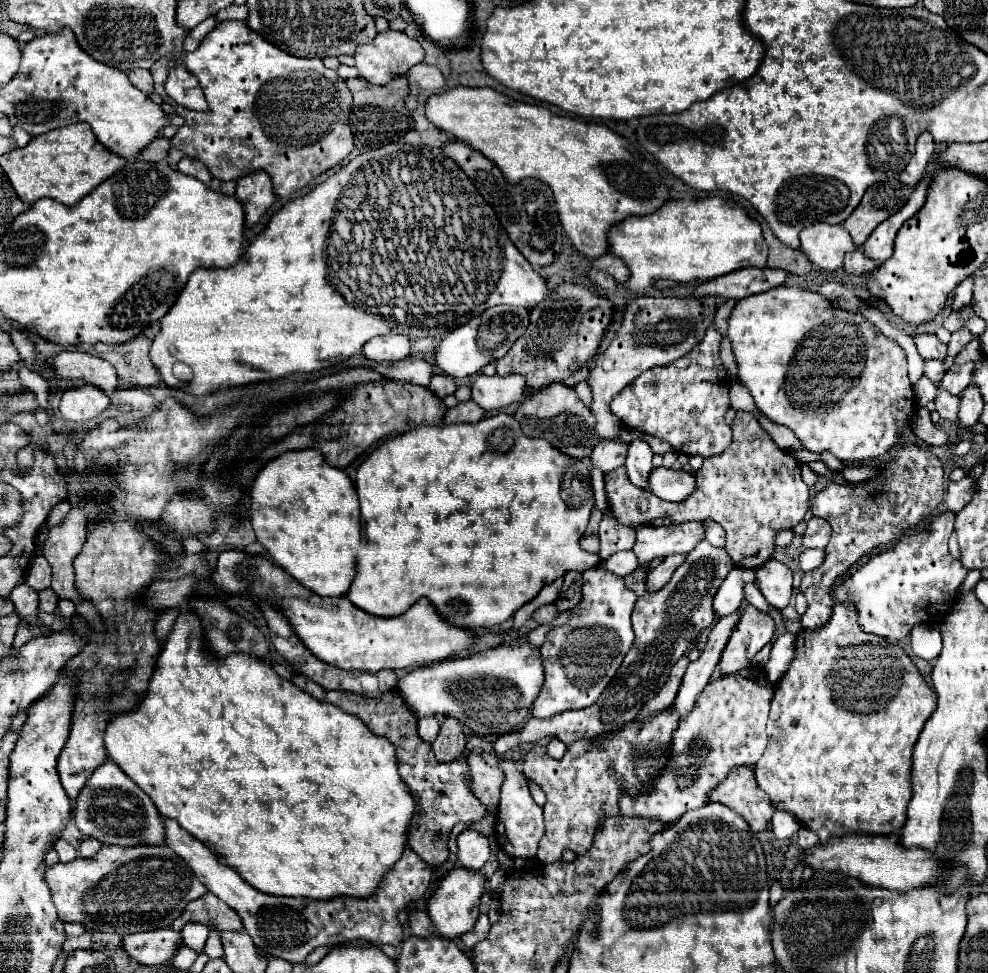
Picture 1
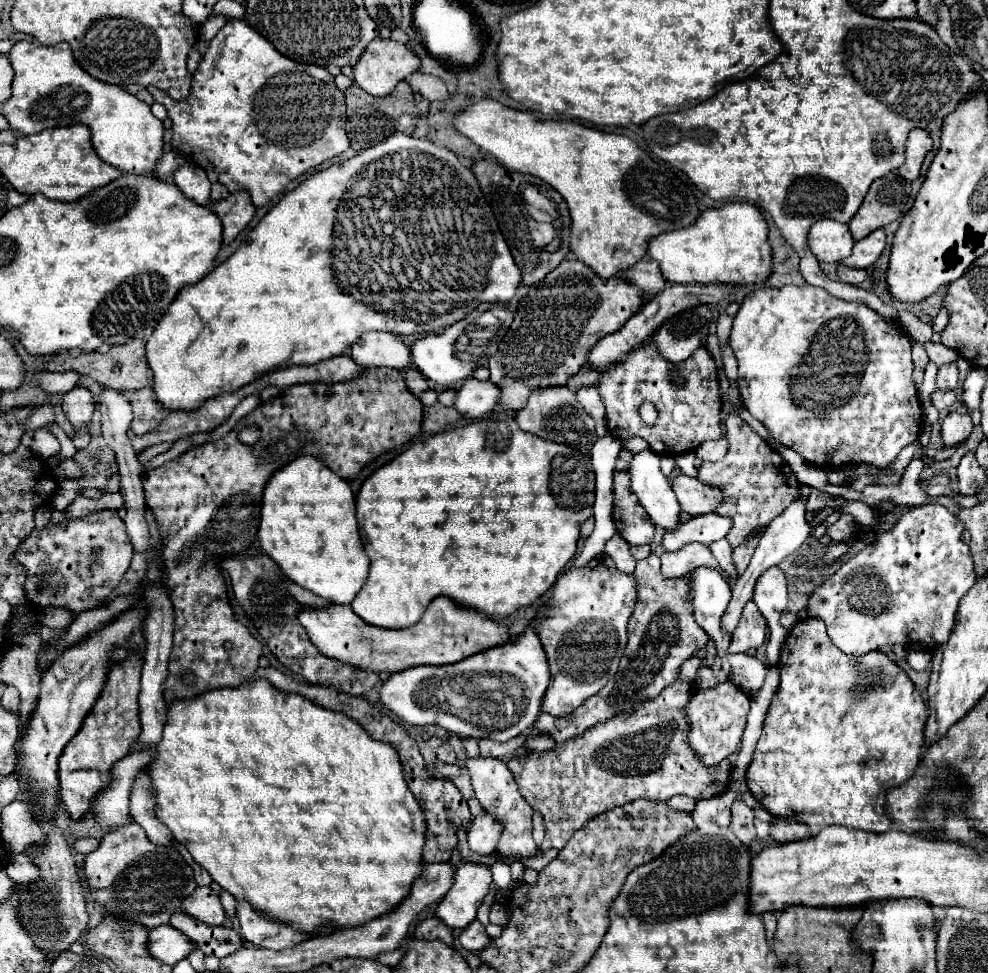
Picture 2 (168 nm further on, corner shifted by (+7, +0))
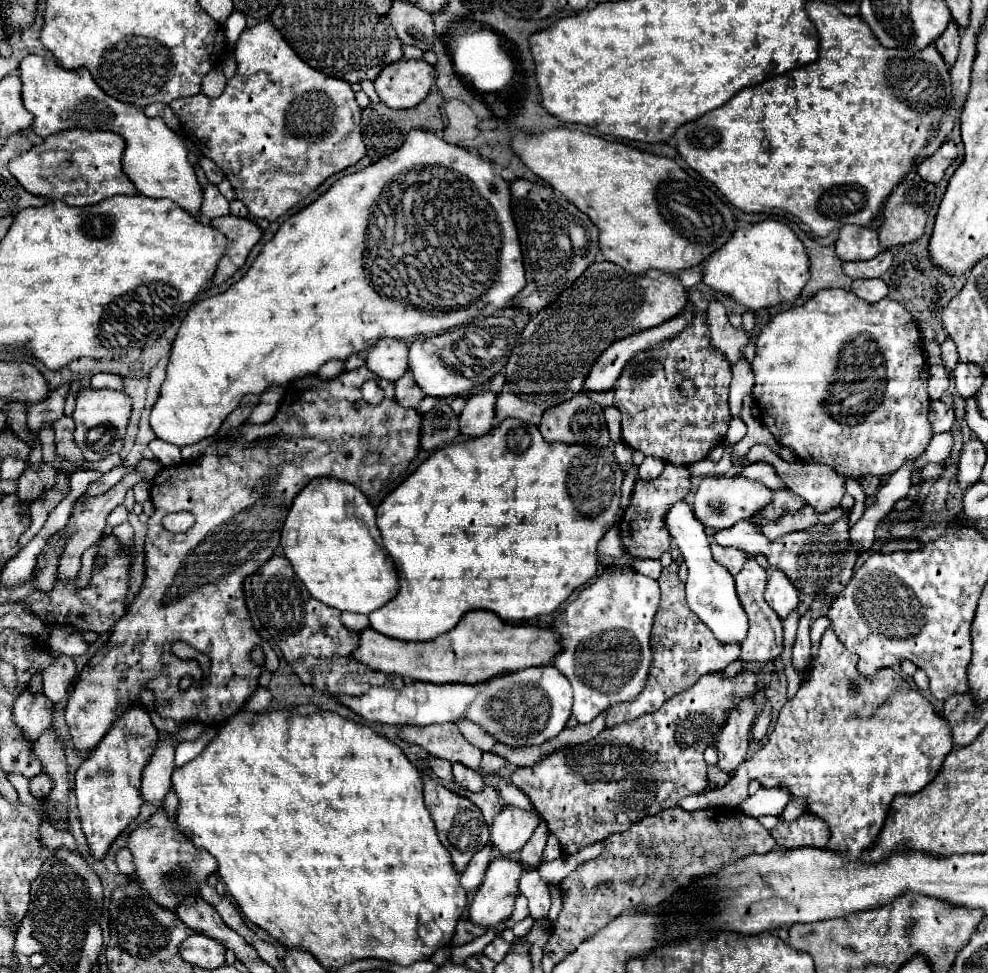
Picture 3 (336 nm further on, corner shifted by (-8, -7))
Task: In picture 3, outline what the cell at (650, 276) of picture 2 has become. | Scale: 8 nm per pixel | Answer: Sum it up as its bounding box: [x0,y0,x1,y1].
[681,267,703,289]

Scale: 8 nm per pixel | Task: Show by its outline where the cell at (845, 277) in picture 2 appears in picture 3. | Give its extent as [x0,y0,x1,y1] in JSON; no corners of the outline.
[851,279,889,303]

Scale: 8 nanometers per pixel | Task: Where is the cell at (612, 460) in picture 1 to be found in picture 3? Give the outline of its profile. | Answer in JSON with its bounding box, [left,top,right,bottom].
[637,457,665,481]

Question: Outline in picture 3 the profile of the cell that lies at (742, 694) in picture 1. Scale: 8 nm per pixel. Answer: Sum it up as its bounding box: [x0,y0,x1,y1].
[717,699,757,775]

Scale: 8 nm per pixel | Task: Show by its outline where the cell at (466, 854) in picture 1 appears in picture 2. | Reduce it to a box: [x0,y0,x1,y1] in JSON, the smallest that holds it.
[468,812,500,856]

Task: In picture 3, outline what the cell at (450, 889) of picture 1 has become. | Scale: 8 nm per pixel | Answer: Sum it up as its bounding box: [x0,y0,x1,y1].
[469,857,523,927]

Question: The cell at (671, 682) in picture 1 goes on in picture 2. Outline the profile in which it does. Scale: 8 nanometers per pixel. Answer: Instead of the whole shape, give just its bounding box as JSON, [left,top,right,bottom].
[678,656,700,682]

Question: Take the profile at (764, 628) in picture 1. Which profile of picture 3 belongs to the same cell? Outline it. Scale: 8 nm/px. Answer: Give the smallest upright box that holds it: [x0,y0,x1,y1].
[735,559,783,663]

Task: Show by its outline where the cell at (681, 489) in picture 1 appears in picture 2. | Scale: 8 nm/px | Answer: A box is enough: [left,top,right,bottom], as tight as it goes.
[672,474,720,516]

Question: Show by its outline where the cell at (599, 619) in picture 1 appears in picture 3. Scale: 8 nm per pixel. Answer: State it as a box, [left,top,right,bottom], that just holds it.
[553,567,657,723]

